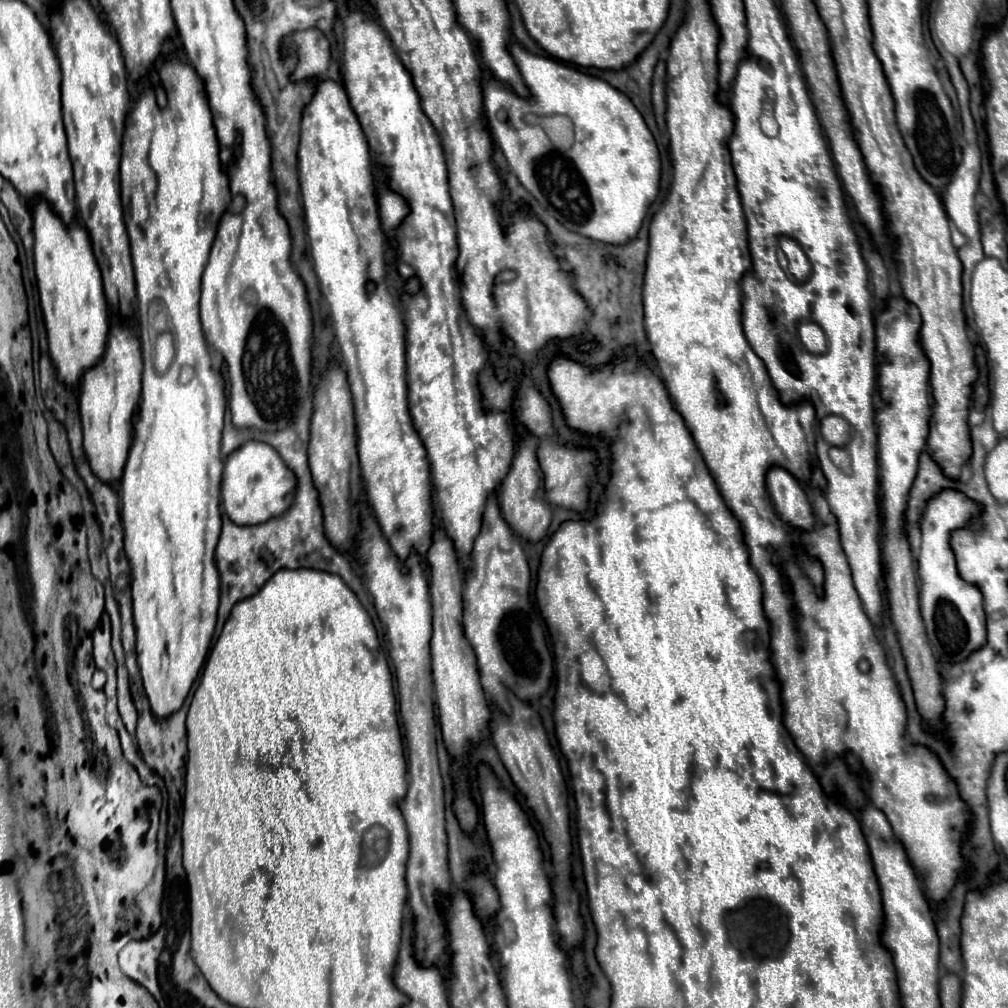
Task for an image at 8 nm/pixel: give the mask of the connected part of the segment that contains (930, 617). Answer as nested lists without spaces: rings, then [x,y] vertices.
[[[943,490],[927,502],[921,518],[921,552],[919,552],[919,576],[921,576],[921,614],[929,646],[939,664],[959,664],[967,658],[967,652],[985,644],[985,612],[981,592],[963,582],[955,568],[955,556],[949,548],[949,532],[963,528],[971,518],[979,516],[979,506],[957,490]]]

